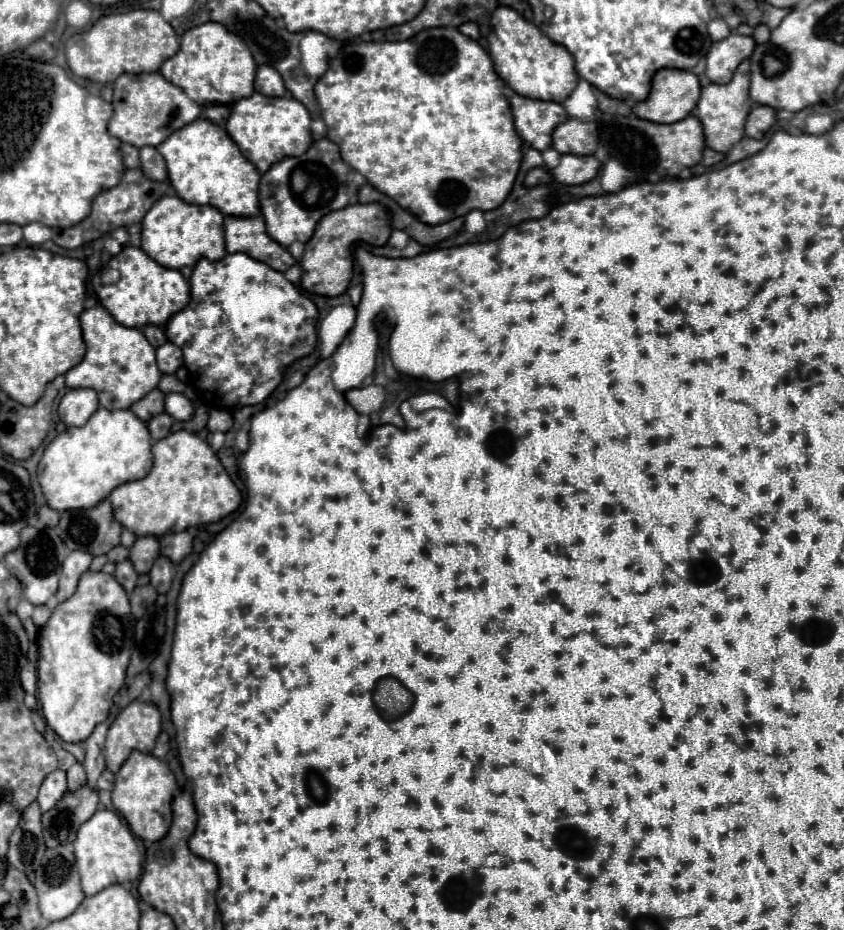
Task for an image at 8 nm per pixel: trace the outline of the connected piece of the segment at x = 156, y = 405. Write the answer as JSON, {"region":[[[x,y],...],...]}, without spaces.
{"region":[[[153,389],[149,391],[145,397],[141,397],[139,401],[135,401],[131,405],[131,411],[143,419],[143,421],[149,421],[151,417],[163,413],[163,405],[165,405],[165,395],[159,391],[159,389]]]}

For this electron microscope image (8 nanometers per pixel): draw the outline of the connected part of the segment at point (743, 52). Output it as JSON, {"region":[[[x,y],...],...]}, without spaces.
{"region":[[[731,33],[729,37],[713,43],[707,53],[707,69],[705,75],[713,83],[727,83],[733,77],[737,65],[751,57],[755,49],[753,37],[745,37],[739,33]]]}

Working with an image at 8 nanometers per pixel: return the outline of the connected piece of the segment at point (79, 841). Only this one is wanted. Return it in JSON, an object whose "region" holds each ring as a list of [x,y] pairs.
{"region":[[[97,809],[89,821],[85,821],[73,841],[75,863],[81,875],[81,889],[85,895],[99,893],[113,883],[135,881],[141,875],[141,853],[133,839],[133,833],[125,823],[121,823],[115,811]]]}

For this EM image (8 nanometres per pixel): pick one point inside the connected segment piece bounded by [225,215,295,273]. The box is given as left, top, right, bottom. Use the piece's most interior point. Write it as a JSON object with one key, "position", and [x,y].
{"position":[247,235]}

